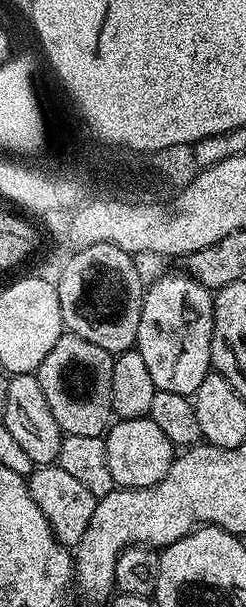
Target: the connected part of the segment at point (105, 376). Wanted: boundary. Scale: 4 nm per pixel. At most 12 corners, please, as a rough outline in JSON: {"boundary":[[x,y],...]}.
{"boundary":[[70,333],[37,374],[64,435],[113,419],[115,356]]}

